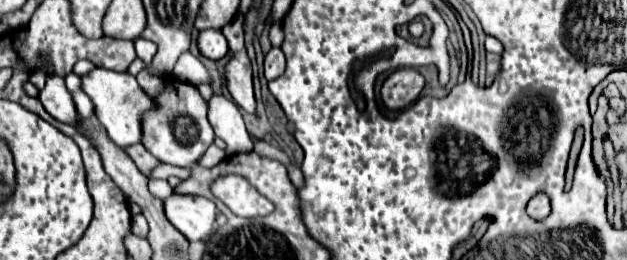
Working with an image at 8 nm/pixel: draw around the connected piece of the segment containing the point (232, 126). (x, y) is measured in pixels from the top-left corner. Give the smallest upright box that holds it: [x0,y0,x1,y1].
[208,93,254,155]

